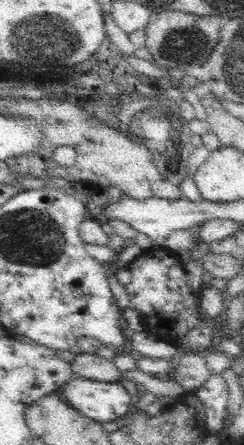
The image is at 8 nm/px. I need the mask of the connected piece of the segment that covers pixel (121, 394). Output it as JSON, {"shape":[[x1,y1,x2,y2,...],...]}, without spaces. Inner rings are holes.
{"shape":[[78,376,62,386,62,397,71,407,102,424,130,414,135,405,135,398,120,381,102,382]]}

